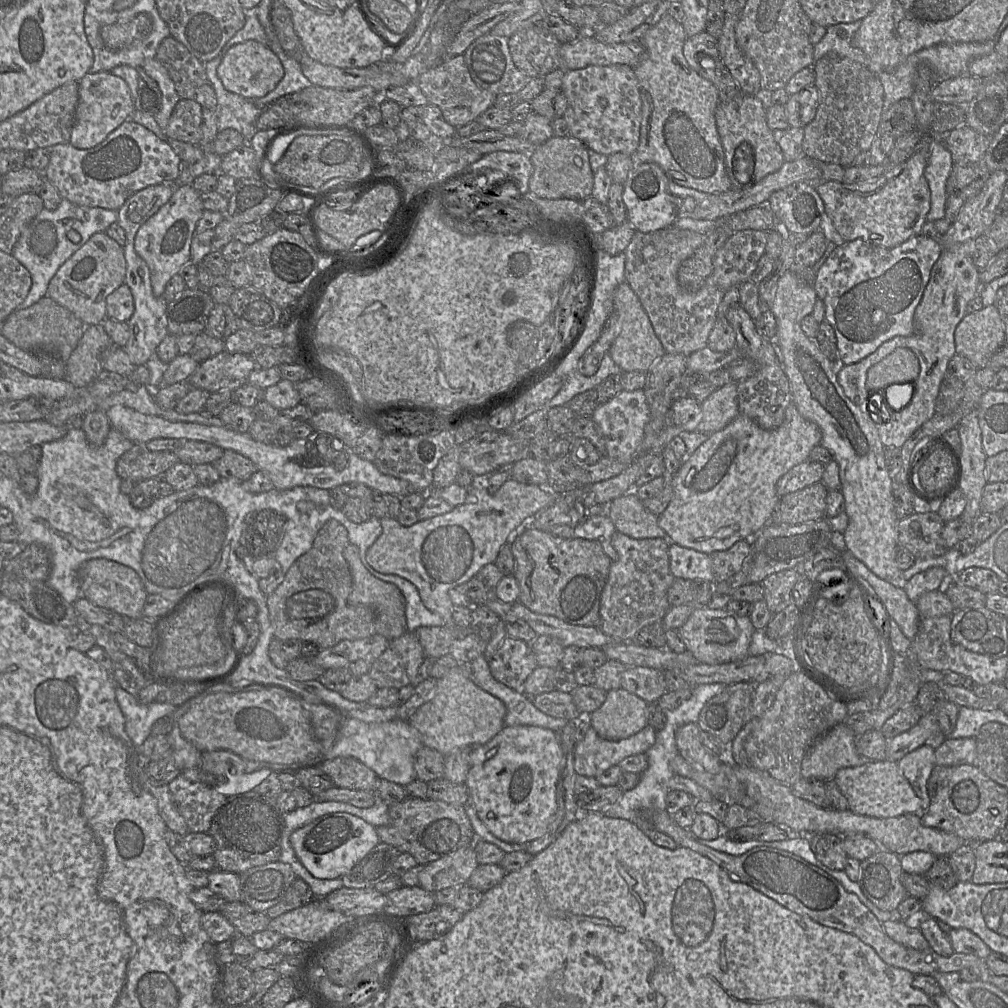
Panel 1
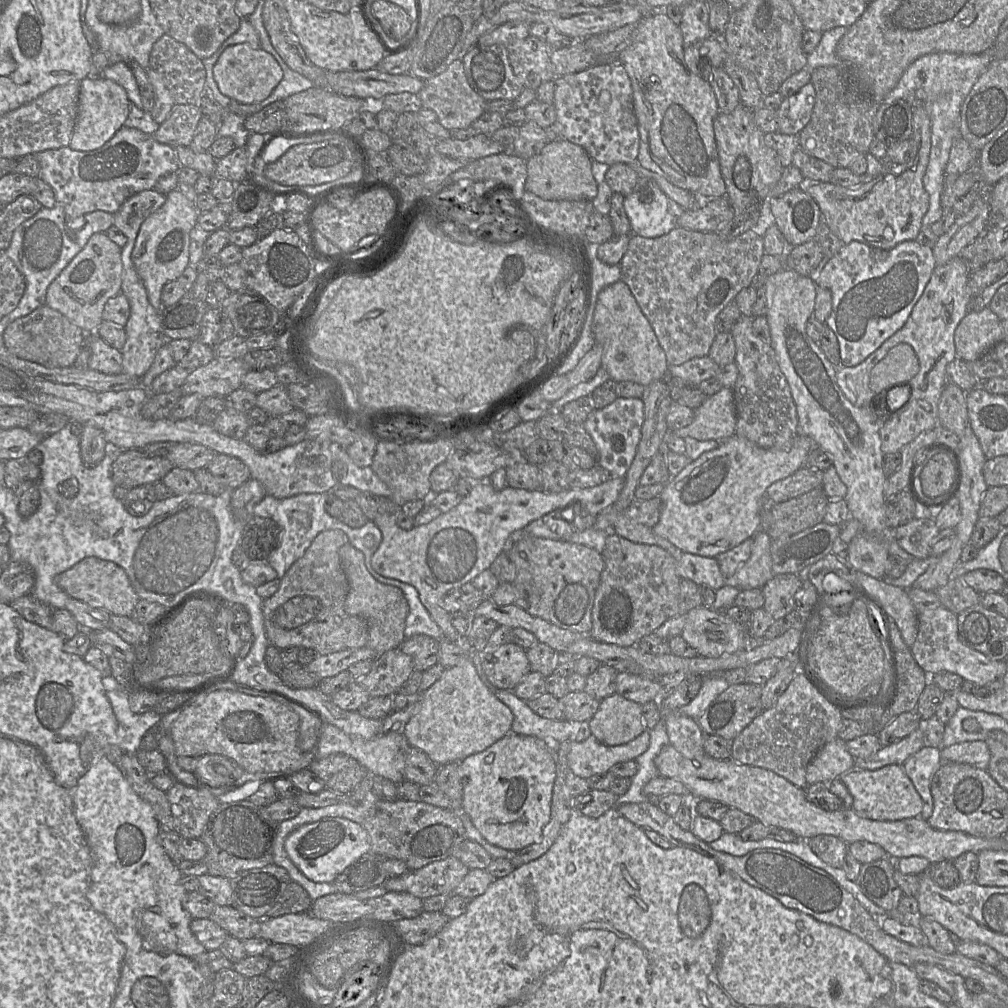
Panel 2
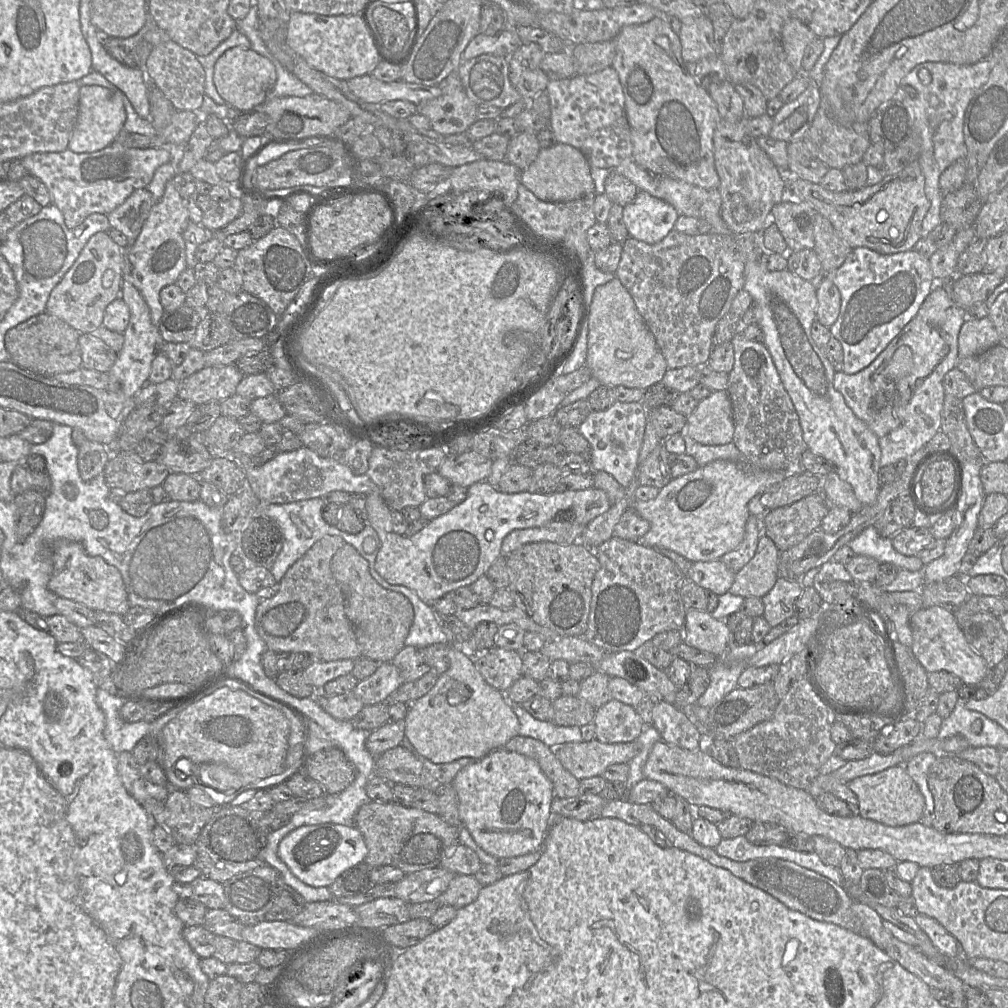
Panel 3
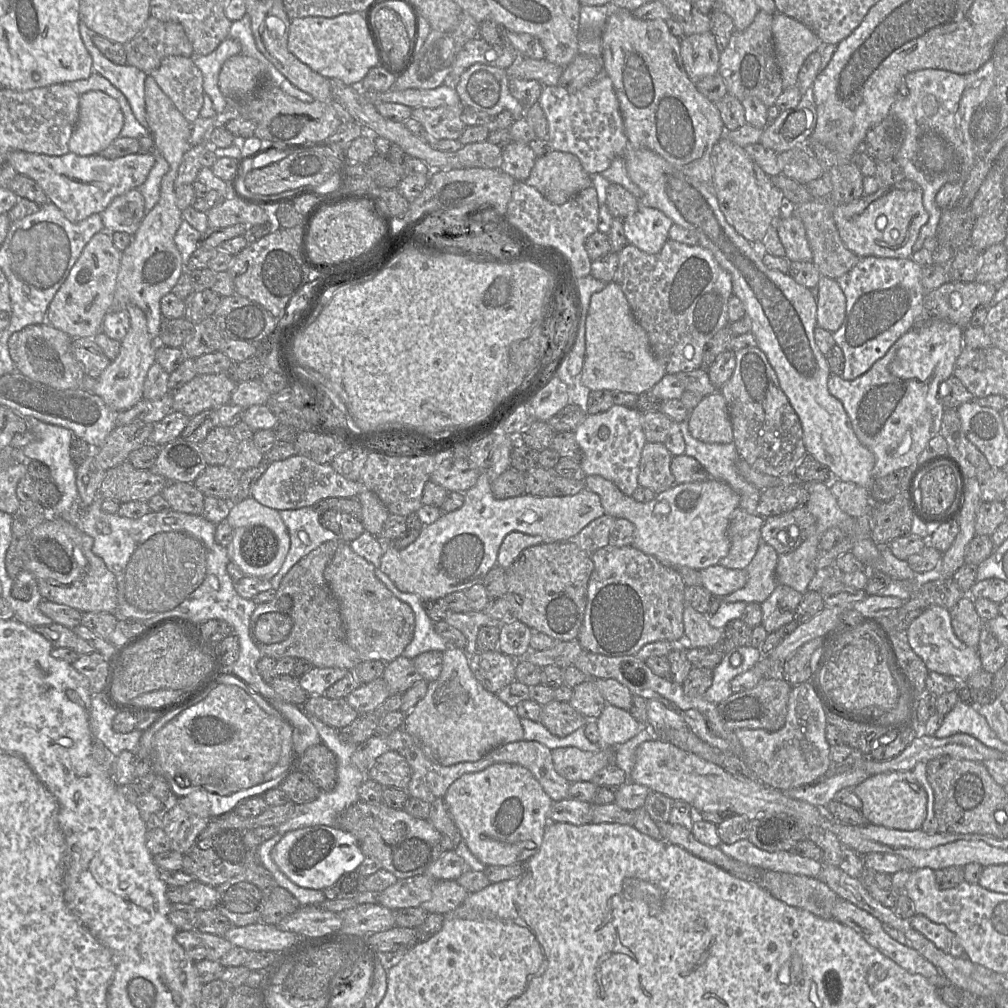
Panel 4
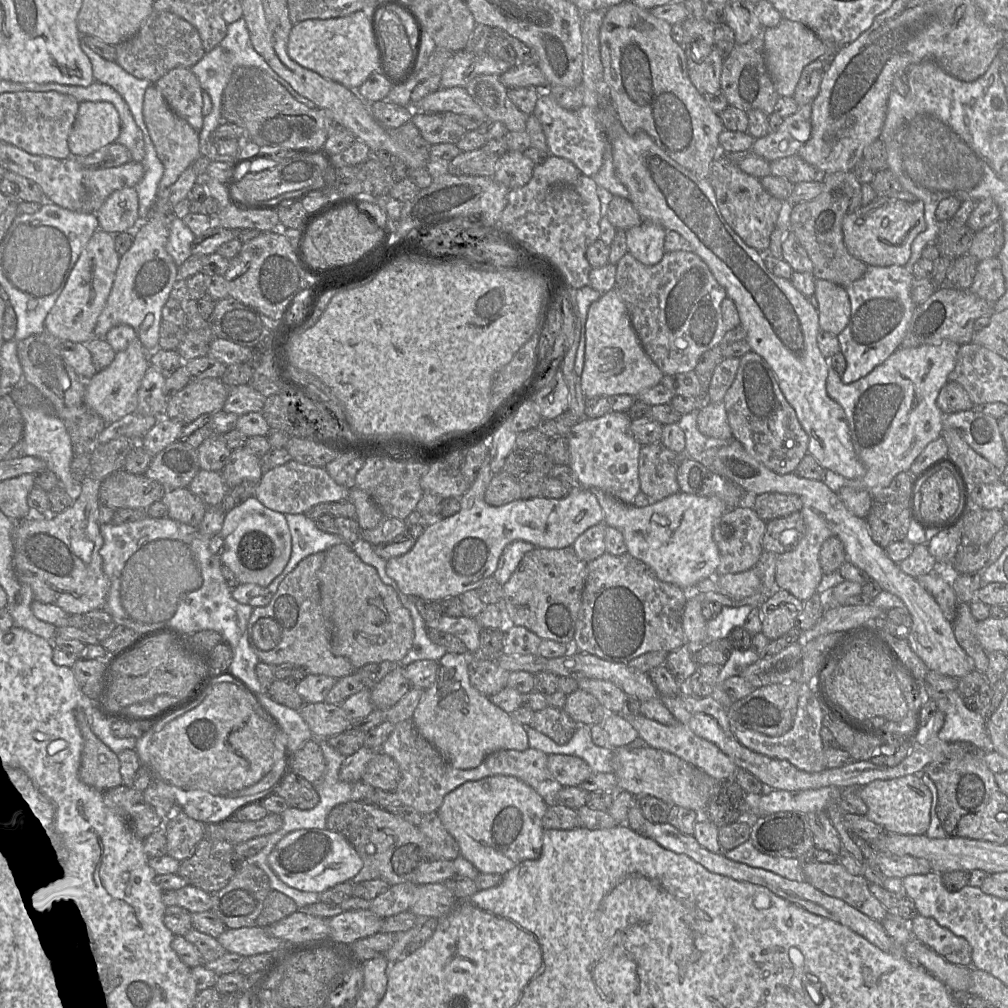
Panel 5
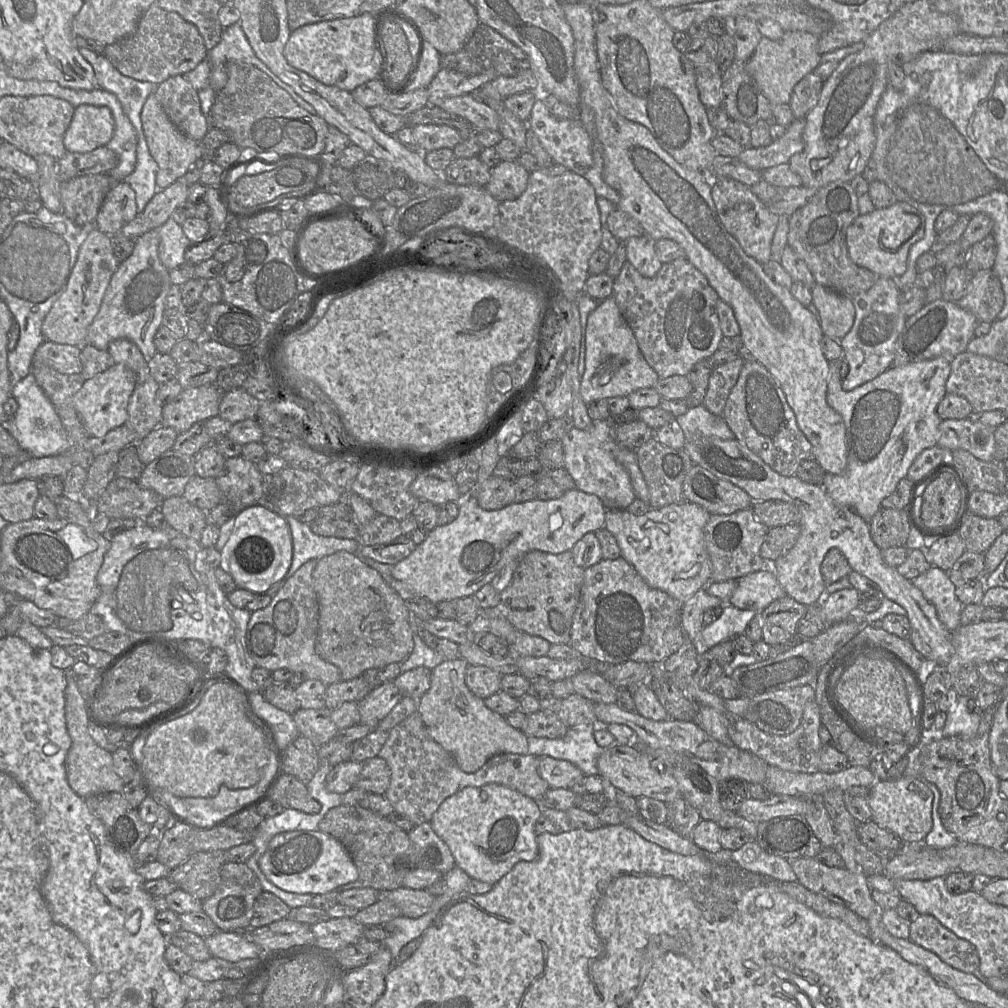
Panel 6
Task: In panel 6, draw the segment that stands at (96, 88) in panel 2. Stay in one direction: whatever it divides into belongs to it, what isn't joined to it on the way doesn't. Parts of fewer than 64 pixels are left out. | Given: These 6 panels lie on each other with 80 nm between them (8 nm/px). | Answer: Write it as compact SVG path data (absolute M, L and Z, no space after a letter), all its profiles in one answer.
M82 104L75 109L64 135L64 146L67 152L91 152L106 146L114 130L115 121L108 107Z

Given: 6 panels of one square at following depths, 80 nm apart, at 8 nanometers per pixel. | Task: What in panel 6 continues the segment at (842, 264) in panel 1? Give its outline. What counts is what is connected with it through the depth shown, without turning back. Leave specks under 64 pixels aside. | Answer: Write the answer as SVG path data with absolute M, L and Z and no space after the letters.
M878 277L867 291L852 298L855 319L851 330L839 341L849 372L842 381L844 391L851 391L885 372L893 365L896 342L906 323L907 317L899 307L901 290L896 280Z

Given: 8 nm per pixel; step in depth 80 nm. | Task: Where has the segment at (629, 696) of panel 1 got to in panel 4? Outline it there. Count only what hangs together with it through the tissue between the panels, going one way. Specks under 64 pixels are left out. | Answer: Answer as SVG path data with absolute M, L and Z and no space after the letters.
M606 705L595 722L600 736L598 745L602 748L617 747L643 729L643 724L633 718L629 711L612 705Z

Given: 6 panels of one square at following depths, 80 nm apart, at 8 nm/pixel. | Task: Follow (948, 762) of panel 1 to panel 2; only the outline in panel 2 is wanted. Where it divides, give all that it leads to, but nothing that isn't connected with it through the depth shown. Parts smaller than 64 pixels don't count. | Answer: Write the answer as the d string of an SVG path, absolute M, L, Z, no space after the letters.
M967 741L940 749L942 762L964 763L987 770L990 752L984 741Z

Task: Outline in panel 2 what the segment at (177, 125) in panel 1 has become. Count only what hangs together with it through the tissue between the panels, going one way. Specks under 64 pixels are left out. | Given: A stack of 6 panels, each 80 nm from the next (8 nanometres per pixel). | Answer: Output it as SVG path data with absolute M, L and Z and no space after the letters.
M175 104L167 119L151 137L172 147L189 147L203 115L197 105Z

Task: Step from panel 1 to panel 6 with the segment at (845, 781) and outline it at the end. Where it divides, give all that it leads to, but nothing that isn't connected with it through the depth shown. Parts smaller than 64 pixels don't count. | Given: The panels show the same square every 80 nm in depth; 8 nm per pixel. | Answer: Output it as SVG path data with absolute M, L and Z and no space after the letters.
M921 777L876 781L870 787L868 805L872 819L880 828L893 833L904 845L922 845L931 831L933 794Z

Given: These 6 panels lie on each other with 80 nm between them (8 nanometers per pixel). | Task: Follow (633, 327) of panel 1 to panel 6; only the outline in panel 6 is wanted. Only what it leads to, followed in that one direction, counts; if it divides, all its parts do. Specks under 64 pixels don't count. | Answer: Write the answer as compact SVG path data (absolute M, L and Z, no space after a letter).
M614 297L601 301L587 321L585 371L580 384L583 401L589 404L600 399L627 397L639 389L653 388L658 380L658 374L645 360Z

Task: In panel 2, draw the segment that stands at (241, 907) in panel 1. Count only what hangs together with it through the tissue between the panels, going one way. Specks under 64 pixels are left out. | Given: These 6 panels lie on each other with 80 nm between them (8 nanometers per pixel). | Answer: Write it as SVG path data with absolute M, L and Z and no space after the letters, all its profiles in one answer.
M233 905L216 906L209 918L223 928L229 936L241 941L256 937L261 927L261 920L243 914Z

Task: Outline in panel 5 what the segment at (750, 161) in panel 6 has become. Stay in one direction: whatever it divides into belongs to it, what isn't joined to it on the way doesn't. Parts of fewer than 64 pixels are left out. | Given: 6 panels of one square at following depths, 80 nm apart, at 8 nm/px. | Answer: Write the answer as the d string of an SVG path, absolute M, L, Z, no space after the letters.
M812 103L784 118L775 132L755 139L751 150L769 163L797 154L811 136Z

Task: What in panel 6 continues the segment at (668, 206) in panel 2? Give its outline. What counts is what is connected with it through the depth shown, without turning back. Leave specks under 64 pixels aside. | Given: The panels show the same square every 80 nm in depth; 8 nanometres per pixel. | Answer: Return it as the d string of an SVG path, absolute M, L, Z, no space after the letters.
M646 234L625 241L627 260L647 278L654 277L662 266L656 254L655 243L656 241Z

